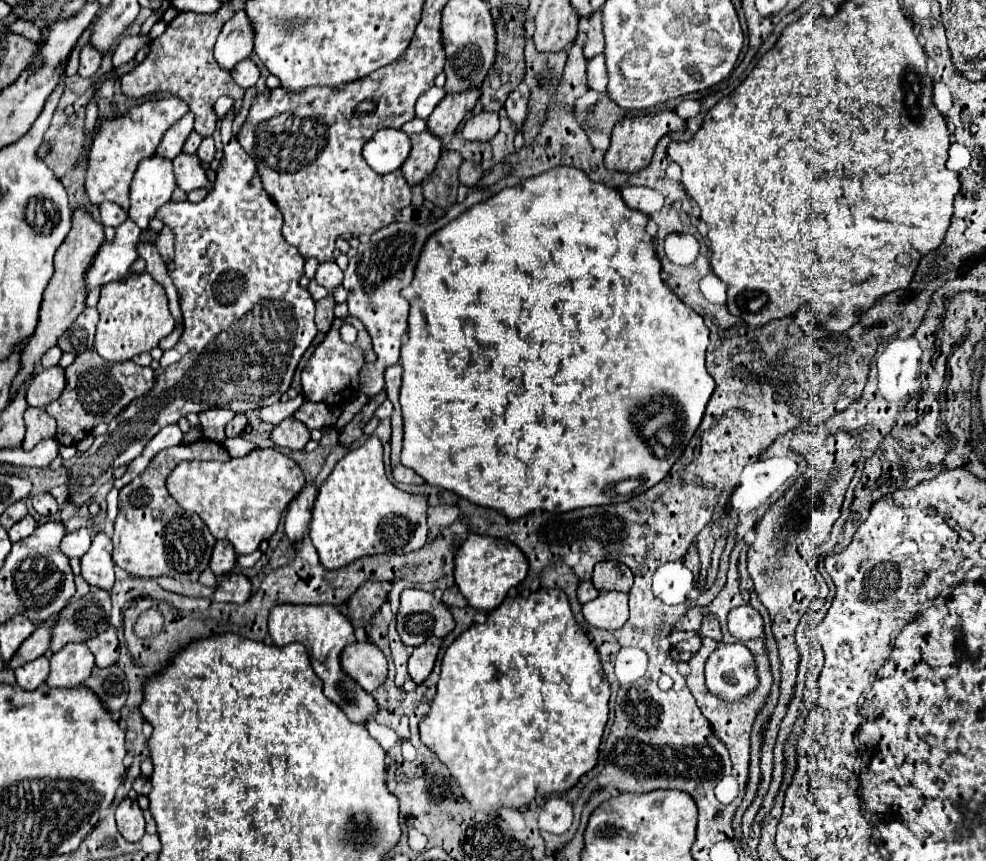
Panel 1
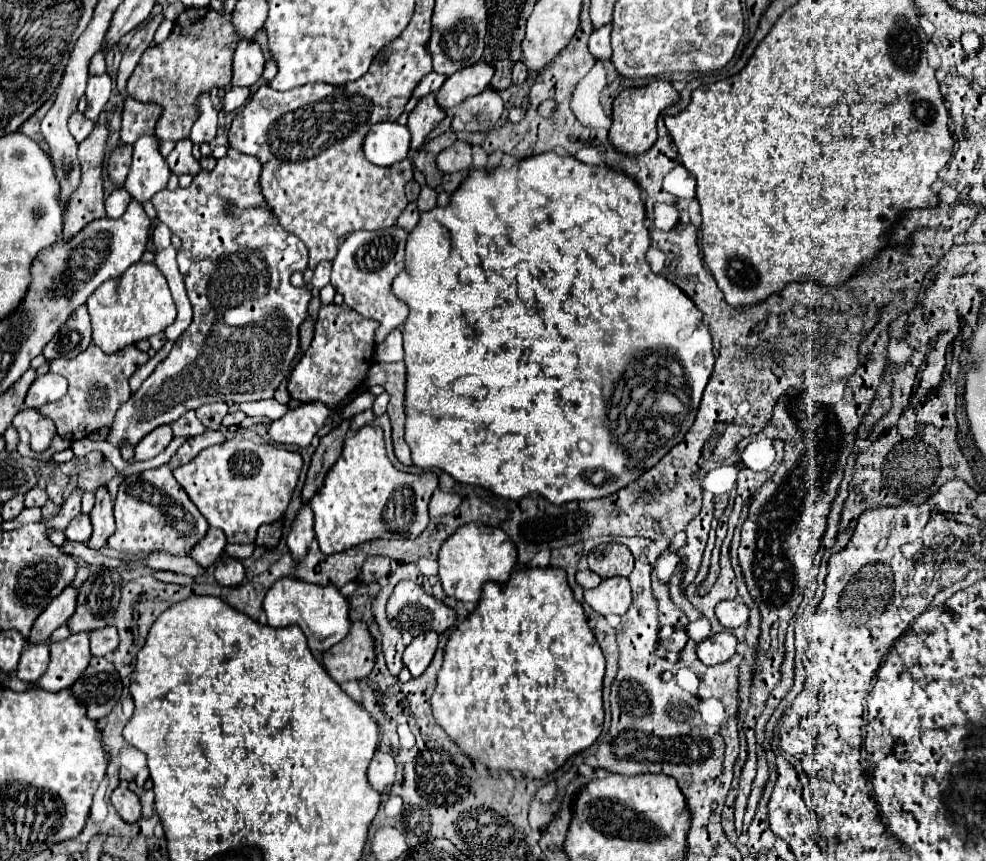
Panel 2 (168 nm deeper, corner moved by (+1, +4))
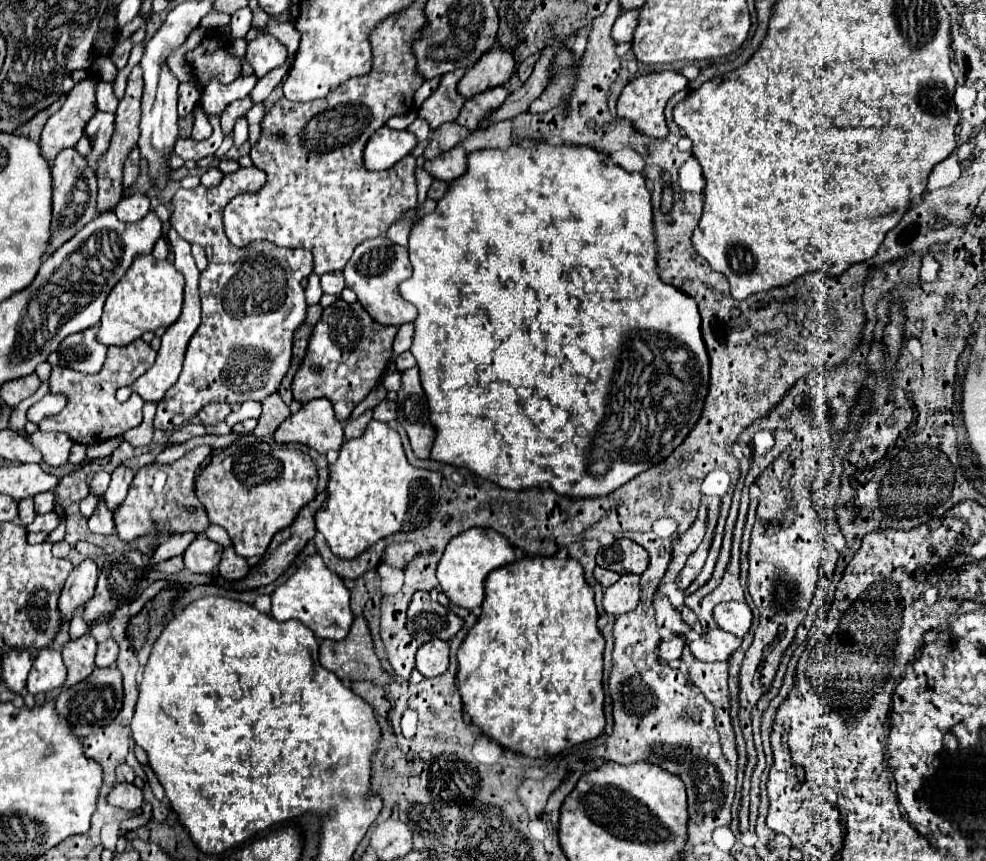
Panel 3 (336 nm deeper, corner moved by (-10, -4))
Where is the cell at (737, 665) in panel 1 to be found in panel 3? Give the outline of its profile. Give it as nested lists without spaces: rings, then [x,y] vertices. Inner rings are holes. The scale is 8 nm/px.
[[[711,630],[705,632],[699,640],[691,642],[689,650],[701,662],[721,662],[721,660],[729,660],[739,646],[741,646],[741,638],[723,630]]]

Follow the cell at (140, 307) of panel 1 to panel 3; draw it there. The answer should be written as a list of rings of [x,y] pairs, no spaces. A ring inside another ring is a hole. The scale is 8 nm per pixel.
[[[139,256],[127,270],[125,278],[107,296],[103,316],[99,322],[97,340],[105,346],[127,346],[141,338],[145,332],[169,328],[183,308],[183,278],[167,260],[155,260],[153,256]]]

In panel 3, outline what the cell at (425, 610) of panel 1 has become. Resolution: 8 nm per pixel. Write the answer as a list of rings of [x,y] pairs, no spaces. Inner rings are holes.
[[[415,592],[407,610],[407,630],[419,644],[433,638],[449,640],[463,626],[463,620],[431,598],[429,592]]]

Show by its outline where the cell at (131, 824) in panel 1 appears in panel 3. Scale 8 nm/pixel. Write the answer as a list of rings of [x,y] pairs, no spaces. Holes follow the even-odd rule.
[[[115,784],[107,796],[107,802],[123,810],[139,810],[143,806],[143,792],[135,784]]]

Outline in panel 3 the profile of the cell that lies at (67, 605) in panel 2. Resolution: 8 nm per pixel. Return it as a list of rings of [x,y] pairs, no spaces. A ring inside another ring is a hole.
[[[85,560],[81,566],[77,566],[61,592],[59,598],[59,610],[61,610],[61,622],[71,622],[75,610],[85,608],[85,604],[93,598],[95,594],[95,584],[97,584],[97,564],[93,560]]]

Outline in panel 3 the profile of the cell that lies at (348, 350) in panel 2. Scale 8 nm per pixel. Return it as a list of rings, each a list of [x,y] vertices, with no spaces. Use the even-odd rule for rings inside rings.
[[[339,298],[333,306],[323,310],[313,336],[309,338],[307,356],[291,386],[293,398],[301,404],[307,404],[313,398],[327,398],[335,408],[337,420],[343,422],[379,382],[379,376],[387,368],[387,360],[393,352],[391,344],[395,332],[397,326],[377,324],[359,302],[347,304]]]

